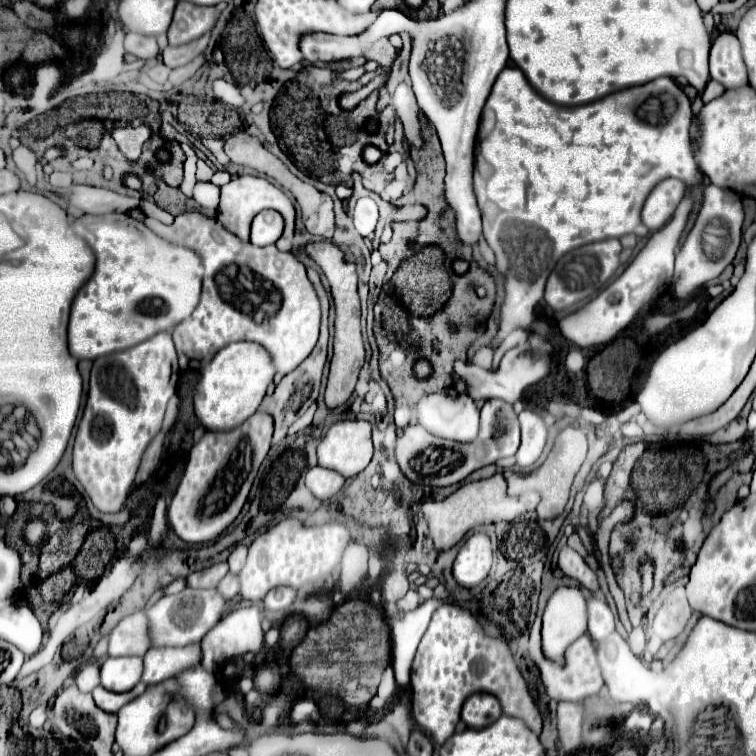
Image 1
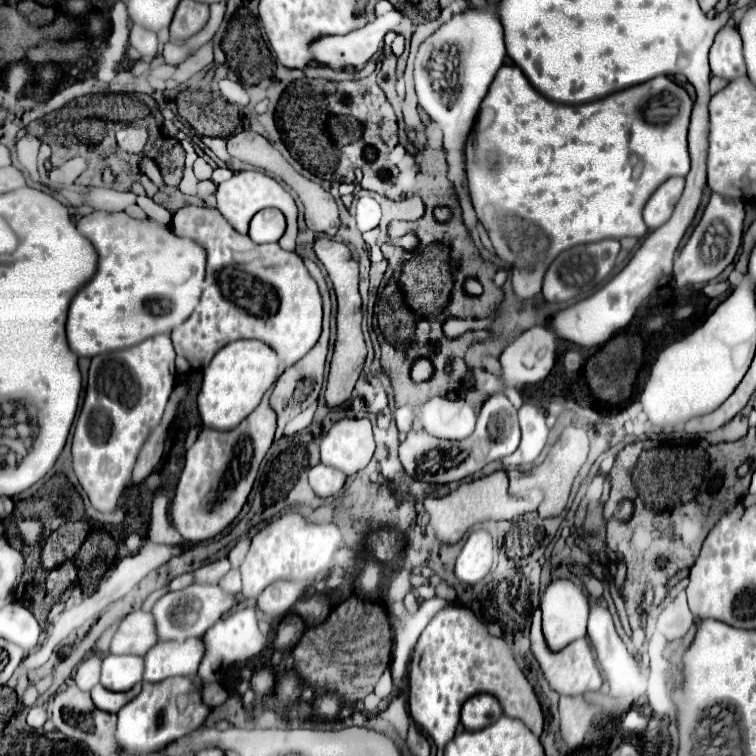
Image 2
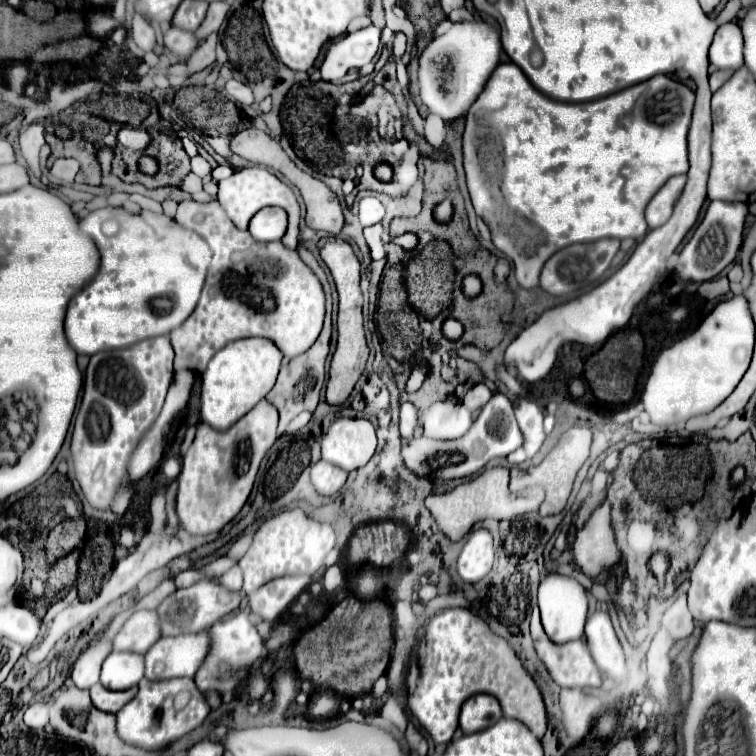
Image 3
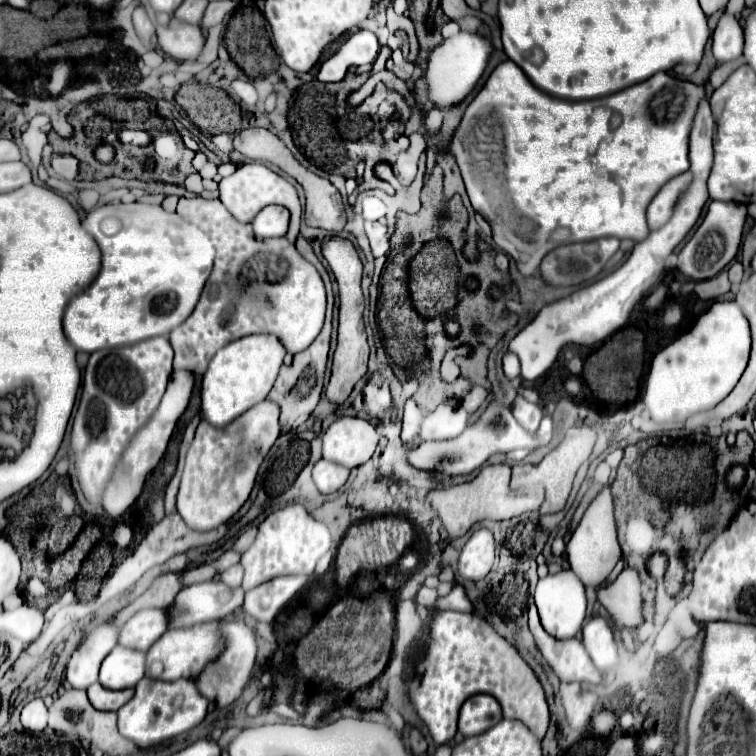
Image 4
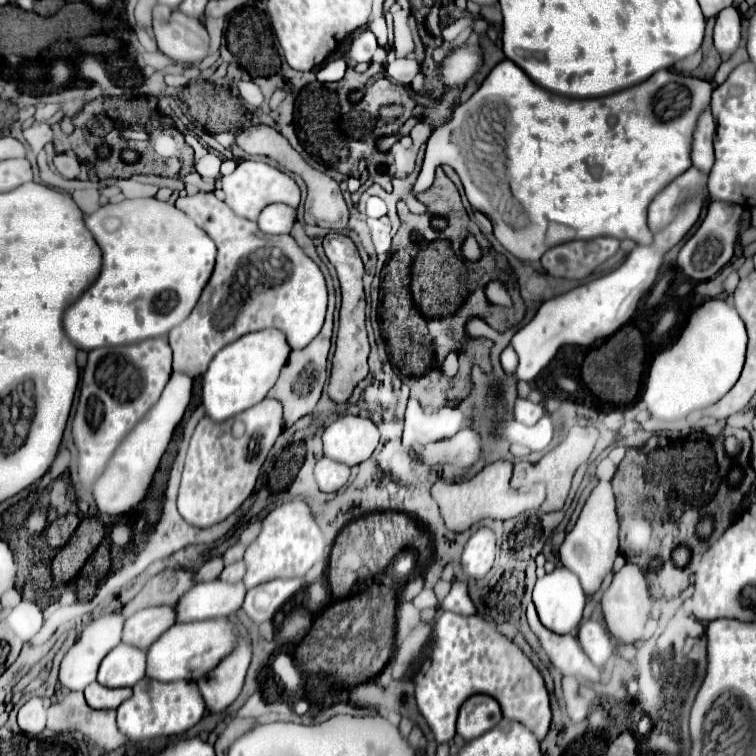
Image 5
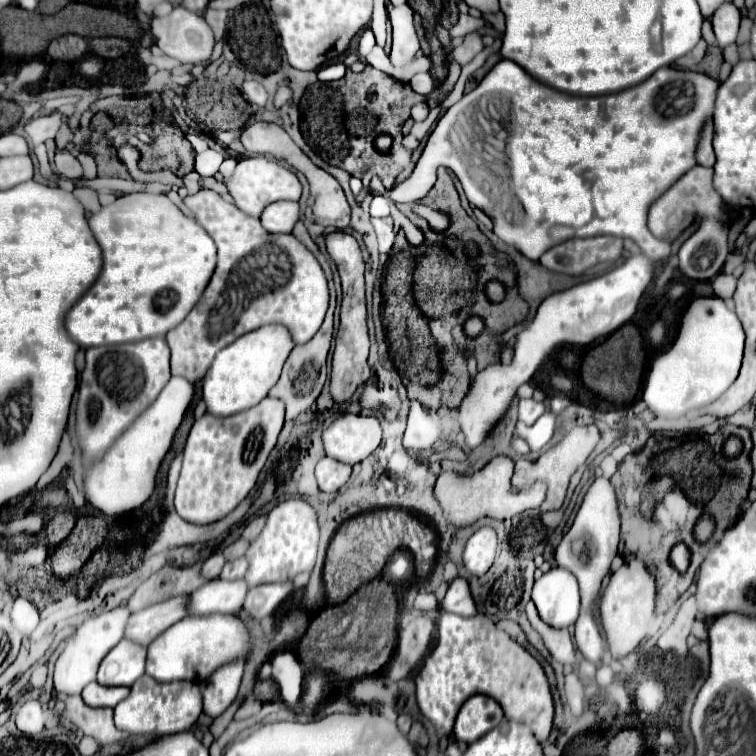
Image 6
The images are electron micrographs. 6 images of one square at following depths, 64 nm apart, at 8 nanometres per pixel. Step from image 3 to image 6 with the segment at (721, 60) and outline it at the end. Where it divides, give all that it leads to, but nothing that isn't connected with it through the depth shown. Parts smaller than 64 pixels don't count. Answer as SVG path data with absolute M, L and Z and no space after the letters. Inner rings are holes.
M732 2L720 4L720 8L716 8L716 12L712 14L712 26L720 48L724 48L726 44L732 44L738 36L740 10Z

